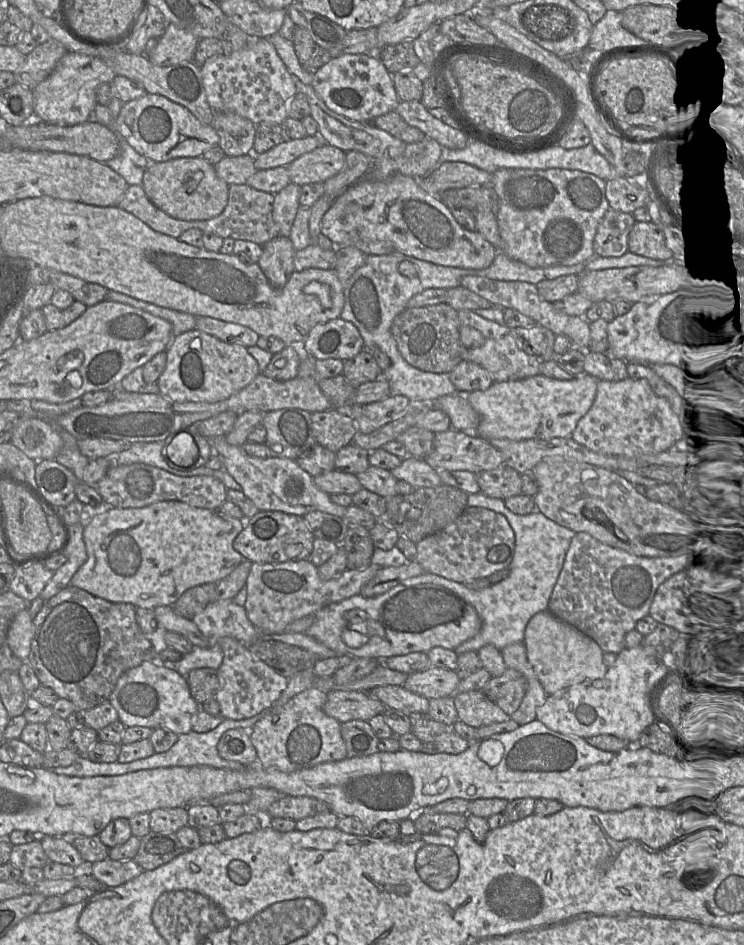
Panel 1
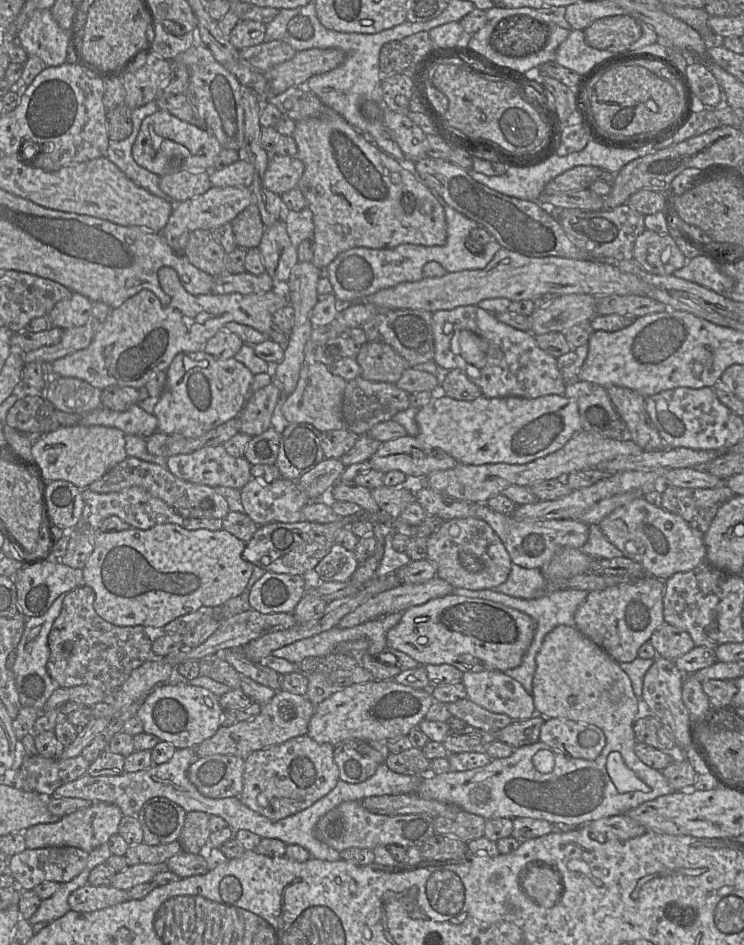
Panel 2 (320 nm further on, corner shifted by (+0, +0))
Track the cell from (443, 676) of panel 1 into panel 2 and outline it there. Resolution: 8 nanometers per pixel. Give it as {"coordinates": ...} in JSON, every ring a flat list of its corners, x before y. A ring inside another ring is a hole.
{"coordinates":[[373,680,362,684,353,684,334,693,316,705,309,721,307,735,318,743,333,746,350,739,388,741,408,736,409,732,419,726,431,705,435,702,431,690,419,690,399,684,392,680]]}

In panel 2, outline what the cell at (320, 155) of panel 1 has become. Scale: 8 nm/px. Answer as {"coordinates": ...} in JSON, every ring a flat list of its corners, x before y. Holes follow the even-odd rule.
{"coordinates":[[270,154,263,187,281,196,297,187,304,169,304,163,298,157]]}

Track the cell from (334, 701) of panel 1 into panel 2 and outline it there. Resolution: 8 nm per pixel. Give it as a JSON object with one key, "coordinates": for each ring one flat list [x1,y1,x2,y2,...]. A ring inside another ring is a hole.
{"coordinates":[[275,691,266,704,261,705,260,713,251,720,238,721,236,724,221,726,211,738,196,747,197,758,211,755,232,755,246,759,251,753,282,744,292,738,307,735,309,721,315,705,306,695,287,691]]}

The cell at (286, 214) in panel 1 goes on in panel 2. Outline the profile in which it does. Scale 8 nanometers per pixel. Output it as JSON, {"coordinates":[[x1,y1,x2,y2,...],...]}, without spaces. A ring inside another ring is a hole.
{"coordinates":[[284,218,265,228,258,246,266,272,275,283,287,283,294,266,299,262,297,247,290,240]]}

